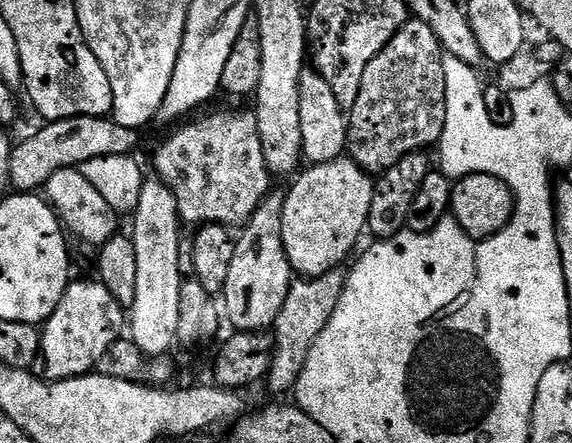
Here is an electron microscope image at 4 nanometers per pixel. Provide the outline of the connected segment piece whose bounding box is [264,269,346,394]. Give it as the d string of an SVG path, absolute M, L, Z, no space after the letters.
M336 269L322 276L293 281L274 325L272 334L277 346L272 354L272 360L269 359L264 378L274 393L291 393L295 389L297 378L305 368L306 358L309 357L313 342L317 340L318 334L325 329L327 322L333 316L338 298L344 289L345 279L345 273L341 269Z

